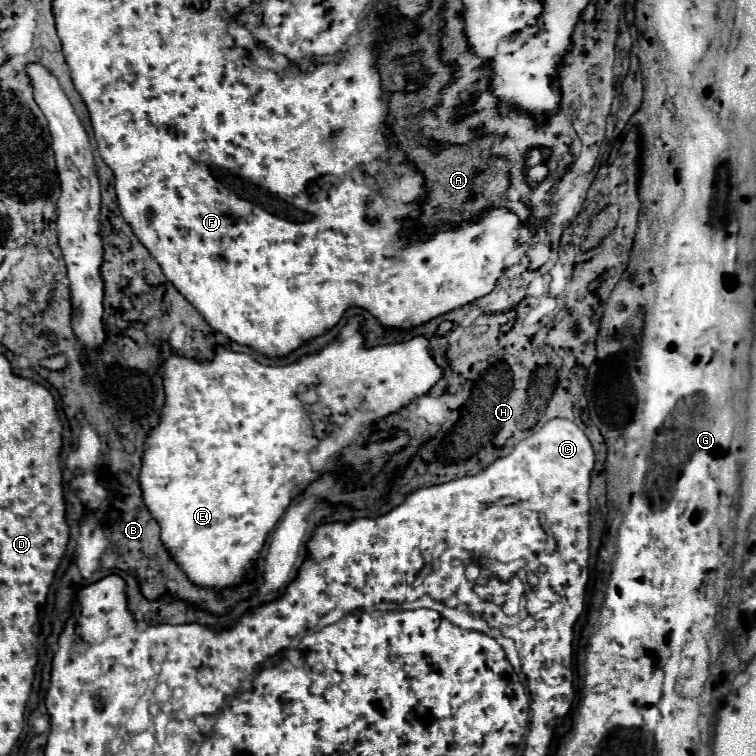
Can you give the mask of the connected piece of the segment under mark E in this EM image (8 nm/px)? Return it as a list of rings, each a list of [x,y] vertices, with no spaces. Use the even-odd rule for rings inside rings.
[[[360,318],[350,320],[342,332],[340,332],[340,340],[328,344],[322,352],[314,354],[314,356],[306,356],[294,364],[288,366],[262,366],[258,364],[252,356],[248,354],[240,354],[240,352],[230,352],[226,348],[216,348],[216,358],[212,362],[196,362],[196,360],[188,360],[188,358],[180,358],[180,356],[172,356],[170,354],[170,346],[164,344],[164,356],[166,362],[160,366],[162,374],[164,374],[164,392],[166,392],[166,404],[164,404],[164,418],[160,422],[160,426],[156,426],[156,430],[152,430],[152,434],[148,434],[146,444],[150,446],[144,452],[142,458],[142,470],[140,470],[140,486],[142,486],[142,498],[148,506],[148,510],[152,510],[152,516],[160,522],[160,538],[164,542],[164,546],[168,546],[168,550],[172,552],[172,556],[176,558],[176,562],[180,562],[182,570],[188,574],[190,582],[196,582],[198,586],[210,586],[210,588],[226,588],[226,586],[234,586],[240,584],[244,580],[244,576],[252,570],[250,562],[254,558],[258,558],[262,544],[266,540],[266,534],[276,526],[276,522],[280,520],[280,516],[284,514],[286,506],[292,500],[292,492],[296,486],[300,486],[300,482],[308,482],[316,478],[316,472],[312,470],[312,464],[308,462],[308,454],[316,450],[318,442],[326,436],[332,436],[336,430],[328,430],[326,422],[336,422],[336,426],[344,424],[356,410],[366,412],[366,414],[376,414],[376,418],[384,418],[390,412],[396,412],[398,408],[402,408],[404,404],[412,402],[416,396],[426,394],[436,380],[442,376],[440,368],[436,366],[434,358],[430,356],[428,350],[428,340],[424,340],[422,336],[416,336],[408,342],[402,344],[388,344],[388,346],[378,346],[378,348],[362,348],[364,336],[358,332],[358,326],[362,324]],[[306,390],[314,390],[318,394],[318,402],[316,404],[306,404],[298,398],[300,392]]]

